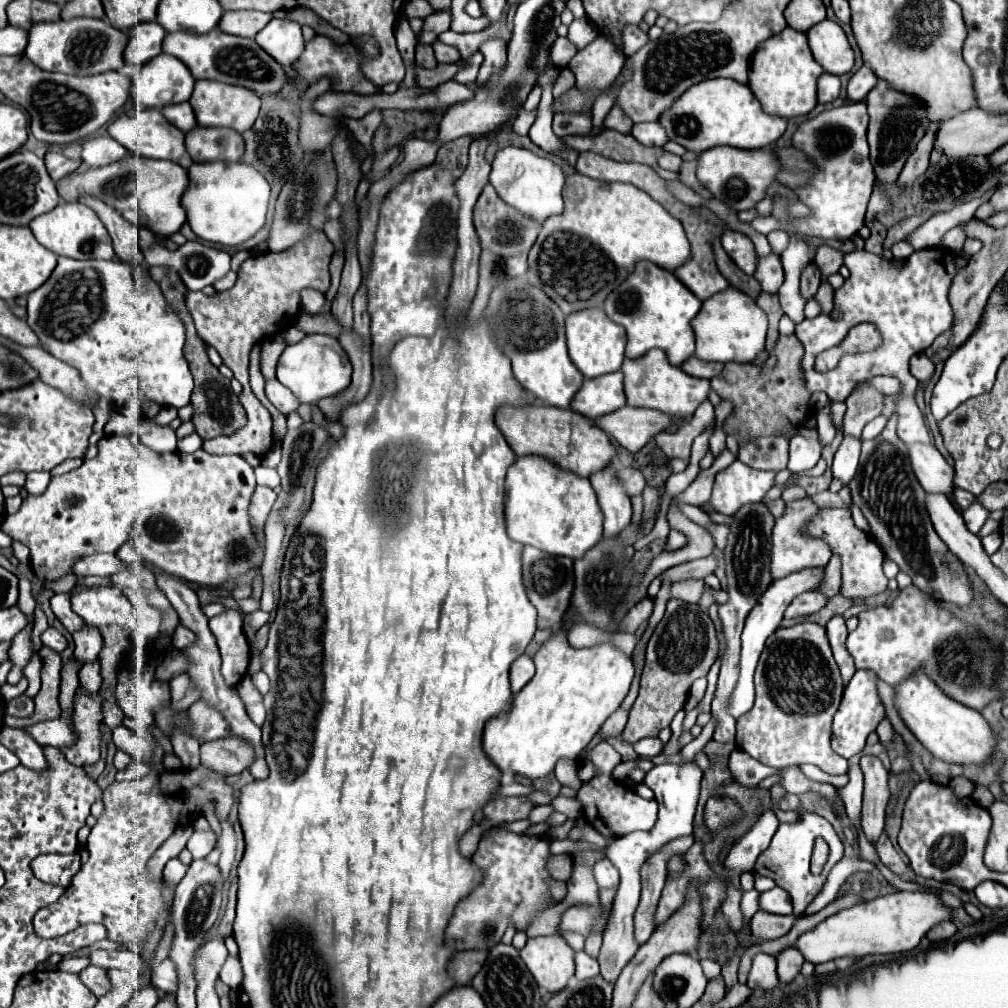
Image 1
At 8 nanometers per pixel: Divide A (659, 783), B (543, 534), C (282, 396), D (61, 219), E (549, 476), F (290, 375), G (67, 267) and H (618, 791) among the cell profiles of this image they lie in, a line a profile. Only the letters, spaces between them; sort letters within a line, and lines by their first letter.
A
B E
C
D
F
G
H

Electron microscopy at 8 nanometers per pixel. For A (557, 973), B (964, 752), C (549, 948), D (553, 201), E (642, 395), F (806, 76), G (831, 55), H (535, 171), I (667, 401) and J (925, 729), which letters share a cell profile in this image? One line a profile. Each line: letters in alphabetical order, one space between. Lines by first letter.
A C
B J
D H
E I
F
G

